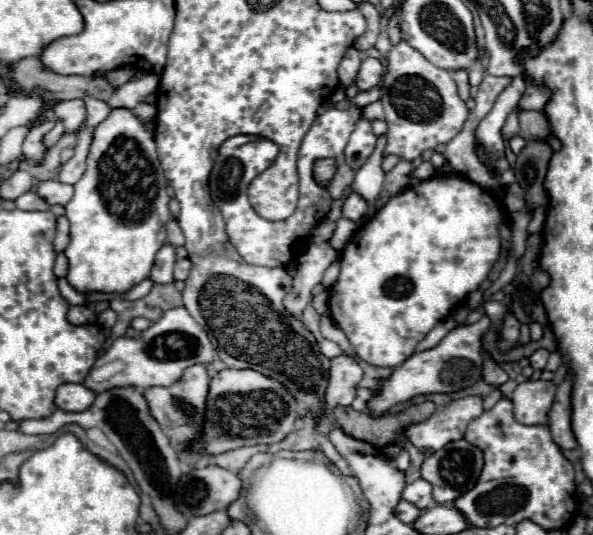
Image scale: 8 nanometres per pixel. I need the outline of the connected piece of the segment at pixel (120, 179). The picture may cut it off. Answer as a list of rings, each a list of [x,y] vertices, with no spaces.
[[[114,108],[110,116],[96,128],[94,142],[88,154],[88,168],[80,182],[74,184],[74,196],[66,204],[66,218],[70,220],[70,244],[64,250],[68,256],[68,282],[80,292],[126,292],[150,276],[156,252],[166,242],[168,210],[166,178],[160,170],[152,132],[134,118],[132,110]]]

